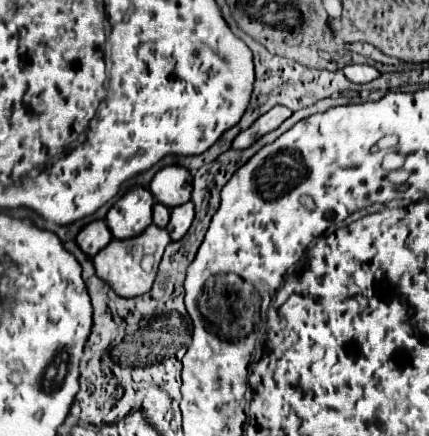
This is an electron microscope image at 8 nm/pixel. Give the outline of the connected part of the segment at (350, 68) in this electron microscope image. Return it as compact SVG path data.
M348 64L348 66L344 66L342 72L354 84L366 84L380 76L380 72L370 64Z

